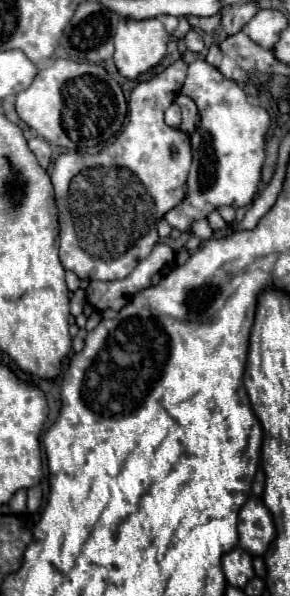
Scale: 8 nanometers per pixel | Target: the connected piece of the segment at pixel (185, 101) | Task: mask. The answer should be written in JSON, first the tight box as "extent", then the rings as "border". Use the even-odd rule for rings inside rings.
{"extent":[176,95,198,133],"border":[[[178,95],[176,105],[182,109],[182,125],[180,125],[180,129],[184,133],[192,133],[196,129],[196,117],[198,117],[198,109],[196,109],[194,101],[190,97],[186,97],[186,95]]]}

